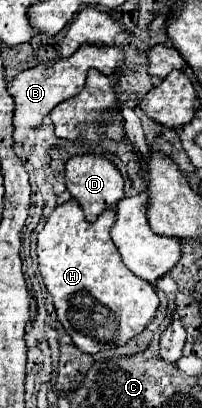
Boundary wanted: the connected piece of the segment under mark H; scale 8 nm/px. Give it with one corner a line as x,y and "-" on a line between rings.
67,201
53,209
37,235
39,273
53,297
57,319
83,353
99,353
105,345
125,345
153,321
159,297
151,283
129,271
109,235
115,211
107,209
95,223
87,223
81,207

